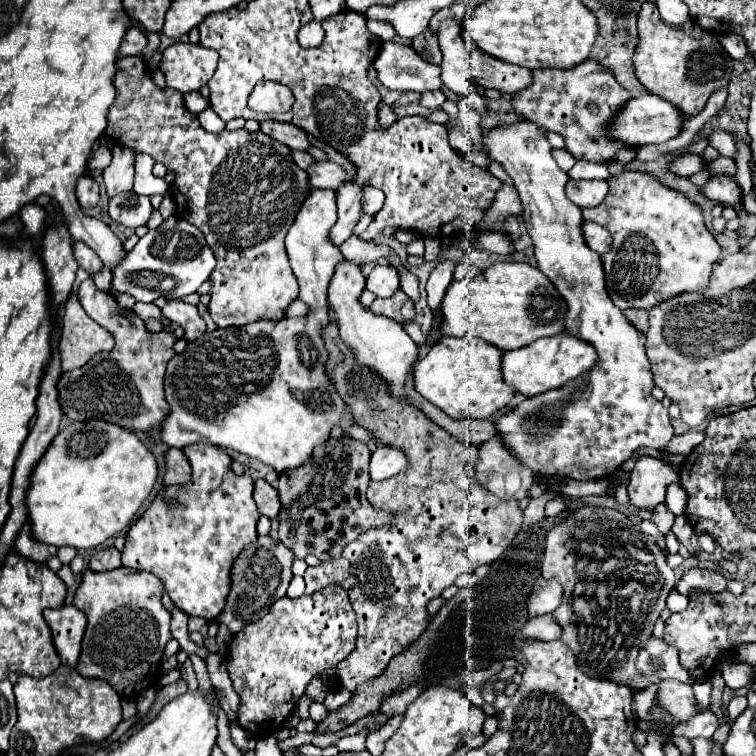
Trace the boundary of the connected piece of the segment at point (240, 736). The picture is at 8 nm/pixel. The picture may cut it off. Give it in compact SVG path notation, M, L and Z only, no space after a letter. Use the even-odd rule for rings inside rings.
M229 722L229 730L231 730L233 742L237 744L237 748L239 748L243 754L247 754L247 752L251 752L251 750L255 748L255 738L251 738L237 722Z

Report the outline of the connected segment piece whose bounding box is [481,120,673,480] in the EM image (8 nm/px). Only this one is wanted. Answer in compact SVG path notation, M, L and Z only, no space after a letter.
M523 120L517 124L503 124L485 130L481 134L481 142L485 146L485 154L499 162L503 170L513 178L513 184L521 196L523 220L527 222L527 232L535 246L537 268L553 282L553 286L567 302L565 332L589 342L597 350L597 364L577 380L565 384L565 388L555 388L545 394L525 398L519 406L495 420L495 430L503 444L509 446L509 452L519 456L523 466L527 466L535 478L557 474L573 480L595 480L611 476L641 446L653 446L657 450L665 448L673 438L673 426L669 422L667 408L661 408L661 402L651 396L653 380L645 354L645 336L635 326L631 326L623 312L609 300L601 258L597 252L585 246L581 236L581 208L577 208L565 196L565 184L569 176L558 167L545 134L545 128L537 128L535 124Z

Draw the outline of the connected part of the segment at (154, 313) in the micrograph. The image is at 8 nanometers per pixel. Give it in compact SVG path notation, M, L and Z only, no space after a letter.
M137 302L137 304L133 306L133 312L135 312L143 322L147 322L149 318L163 320L163 314L161 314L161 310L159 310L155 304L141 304L141 302Z

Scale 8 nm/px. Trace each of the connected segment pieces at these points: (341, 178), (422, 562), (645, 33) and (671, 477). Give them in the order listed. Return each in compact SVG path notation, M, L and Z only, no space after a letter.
M315 162L307 168L309 184L313 188L333 188L337 190L341 184L345 184L345 170L337 166L335 162Z
M333 316L321 336L329 352L325 374L329 376L329 380L333 380L337 394L349 406L355 424L363 426L379 444L399 444L409 460L409 468L405 472L399 472L397 476L381 482L371 482L367 488L369 502L373 502L377 510L395 514L397 518L387 526L363 532L357 540L347 544L337 560L321 560L319 566L307 568L303 574L307 584L305 594L313 594L327 584L341 584L347 590L349 602L357 614L359 634L355 650L337 664L337 684L355 692L361 682L379 676L395 654L403 652L411 642L421 636L429 622L429 614L425 610L429 600L441 596L441 592L451 586L457 576L473 572L481 564L495 562L511 546L521 528L523 512L515 500L499 500L467 476L467 462L475 460L477 448L461 444L405 400L399 402L389 398L389 384L385 384L379 376L373 376L369 368L357 368L353 352L345 348L345 342L337 332L337 320L333 320Z
M645 2L639 10L637 32L639 42L633 56L633 68L637 80L651 94L681 108L681 114L685 118L697 116L705 108L709 96L719 86L729 84L733 72L733 60L723 50L723 46L715 36L703 34L703 40L697 40L689 36L683 28L665 24L657 12L657 6L651 2Z
M651 456L639 458L627 486L631 504L643 510L653 510L665 500L665 490L671 482L677 482L677 472L673 472L671 466Z

